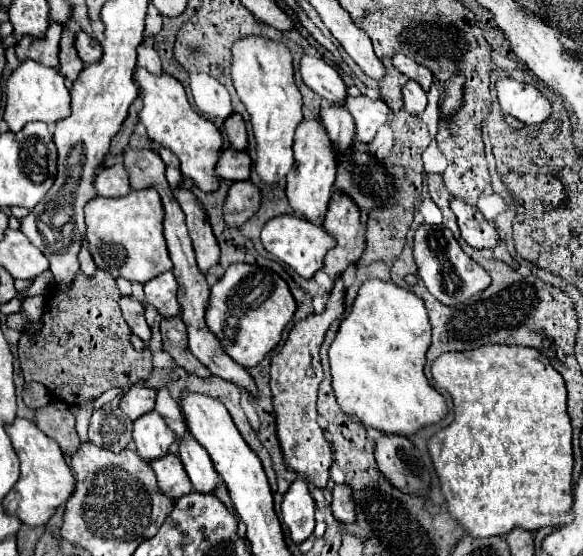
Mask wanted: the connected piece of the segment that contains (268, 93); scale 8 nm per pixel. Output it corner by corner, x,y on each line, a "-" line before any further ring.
245,37
245,41
237,41
237,45
233,45
231,79
239,99
251,115
253,135
257,143
255,171
263,183
271,187
283,185
287,173
293,169
293,135
297,125
303,121
301,93
293,79
291,53
283,43
261,37

